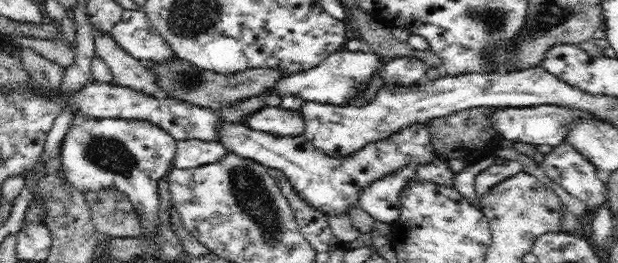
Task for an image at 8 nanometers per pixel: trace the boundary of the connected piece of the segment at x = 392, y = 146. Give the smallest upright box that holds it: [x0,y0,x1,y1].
[219,122,438,214]

